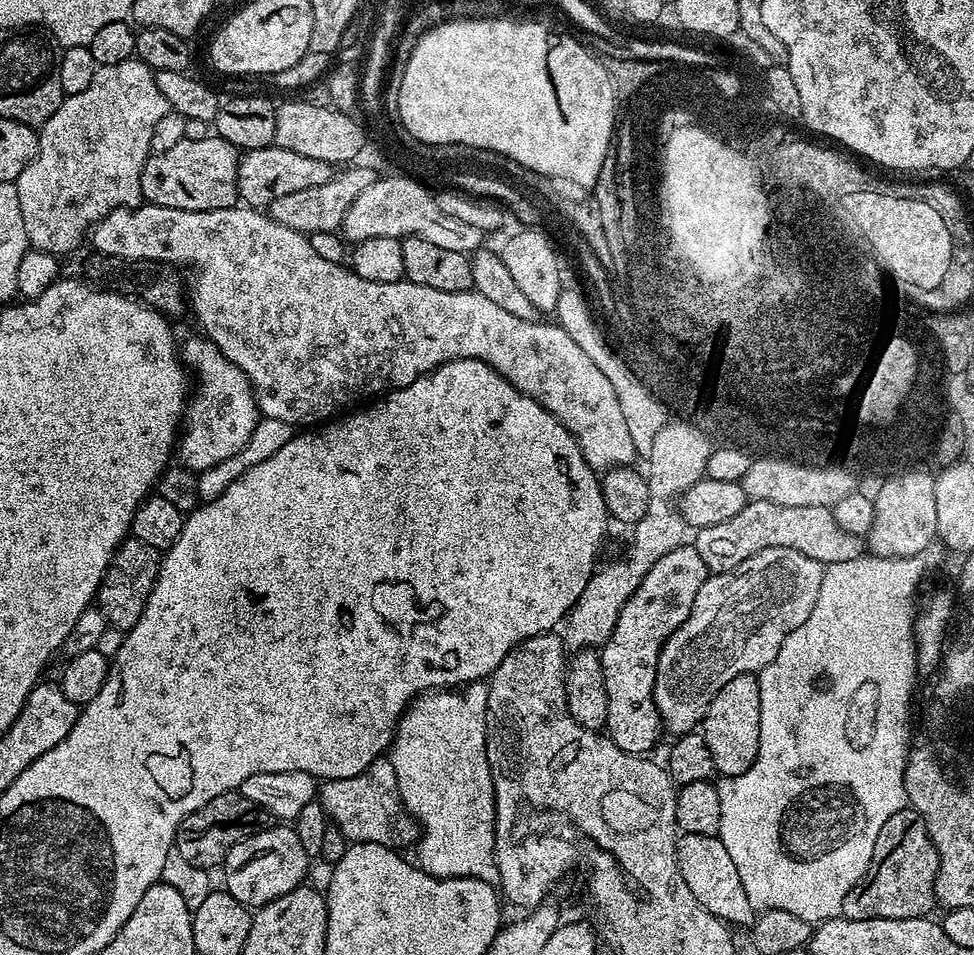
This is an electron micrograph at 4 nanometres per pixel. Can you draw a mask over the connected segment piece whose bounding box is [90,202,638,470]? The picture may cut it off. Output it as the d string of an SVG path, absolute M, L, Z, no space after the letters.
M141 203L138 208L115 208L106 218L90 229L90 244L96 247L95 251L102 256L117 256L123 260L154 260L161 264L179 266L181 269L188 268L188 280L186 276L186 288L190 293L190 312L196 315L200 328L207 339L212 340L221 354L234 366L238 366L246 374L246 378L252 384L252 390L256 393L256 405L260 407L261 417L272 420L281 420L284 424L304 424L300 426L316 426L329 418L335 417L347 404L360 400L363 396L379 397L387 394L393 388L410 386L420 376L427 376L436 368L441 368L451 360L481 360L486 362L498 374L507 376L509 382L530 398L534 398L566 430L570 430L572 437L578 442L586 462L591 468L607 470L619 468L620 465L631 465L637 459L634 441L630 438L629 427L626 426L625 415L619 406L618 394L614 386L601 370L598 370L591 361L591 354L582 350L570 334L556 322L551 324L540 324L539 319L523 320L515 314L509 314L501 310L496 303L490 302L490 298L482 298L475 290L470 292L447 292L446 290L430 290L430 286L418 286L414 282L402 279L398 282L366 282L366 278L358 278L358 274L351 267L334 262L326 262L315 251L309 237L303 232L290 230L290 226L282 226L282 222L274 222L272 217L263 211L247 206L233 206L231 208L219 208L218 210L206 210L195 212L194 210L182 210L181 208L159 208L156 204Z

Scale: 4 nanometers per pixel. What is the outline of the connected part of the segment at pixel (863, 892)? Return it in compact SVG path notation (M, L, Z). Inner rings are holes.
M910 806L898 810L882 826L878 834L878 842L874 842L874 854L870 858L870 866L866 874L846 894L843 916L848 920L862 918L918 918L928 916L932 907L937 907L936 879L938 878L938 850L926 830L926 822L922 814L918 814Z

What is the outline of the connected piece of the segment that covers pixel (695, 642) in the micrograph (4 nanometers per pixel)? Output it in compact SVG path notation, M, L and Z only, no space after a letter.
M771 548L746 558L746 562L734 566L734 570L709 575L708 580L702 582L702 590L698 590L698 598L694 598L690 618L686 618L686 622L682 622L682 626L678 626L678 630L674 630L674 634L670 634L670 638L662 646L662 654L658 658L658 670L654 678L652 693L654 694L656 709L660 715L660 723L665 733L672 732L671 735L677 737L693 731L704 719L711 700L715 698L715 695L722 689L722 686L725 686L726 682L733 681L738 675L758 674L766 666L770 666L770 662L774 662L774 658L778 658L778 650L782 650L782 642L786 642L786 638L794 630L798 630L798 626L802 626L802 622L806 622L806 618L810 618L810 610L814 610L814 602L818 602L818 590L822 590L824 570L825 565L819 564L814 558L806 558L806 554L798 554L798 550L793 548Z

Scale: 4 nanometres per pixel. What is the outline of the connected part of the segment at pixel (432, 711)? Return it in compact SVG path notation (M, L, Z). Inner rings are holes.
M484 682L463 685L462 690L433 690L416 697L408 705L407 712L400 717L400 724L396 727L396 736L392 739L390 759L394 766L394 774L398 778L398 790L400 791L400 803L404 809L416 821L422 829L422 835L415 845L415 859L419 867L429 872L432 876L442 878L454 878L455 876L473 876L479 880L489 882L497 879L496 874L496 795L492 785L492 771L486 758L486 734L484 733L484 711L486 710L486 698L488 697L488 685Z

